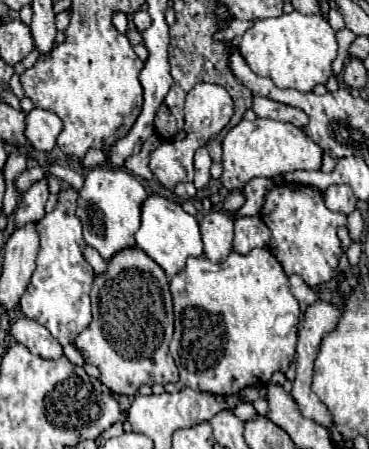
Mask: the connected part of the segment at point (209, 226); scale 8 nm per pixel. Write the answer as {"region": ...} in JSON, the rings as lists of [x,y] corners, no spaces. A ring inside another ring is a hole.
{"region":[[[210,211],[200,223],[200,233],[204,241],[204,255],[210,261],[222,261],[232,251],[234,221],[228,213]]]}

